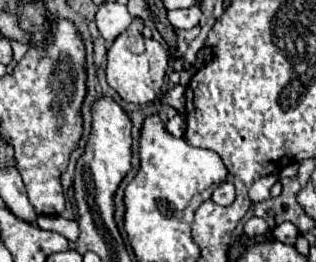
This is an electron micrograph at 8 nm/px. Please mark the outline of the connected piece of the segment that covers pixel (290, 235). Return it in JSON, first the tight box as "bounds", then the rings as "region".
{"bounds":[273,223,299,245],"region":[[[281,223],[281,225],[277,225],[273,229],[273,235],[275,235],[277,241],[281,241],[285,245],[295,245],[295,241],[299,237],[299,231],[297,231],[297,227],[293,223]]]}

